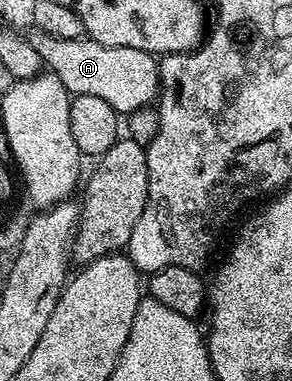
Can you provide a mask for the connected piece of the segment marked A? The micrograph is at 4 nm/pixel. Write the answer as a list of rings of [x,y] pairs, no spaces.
[[[34,33],[29,41],[36,49],[39,60],[66,86],[71,96],[87,95],[108,101],[119,113],[129,113],[141,107],[151,106],[157,100],[158,59],[149,51],[128,49],[116,45],[104,45],[89,37],[57,39],[51,35]]]

